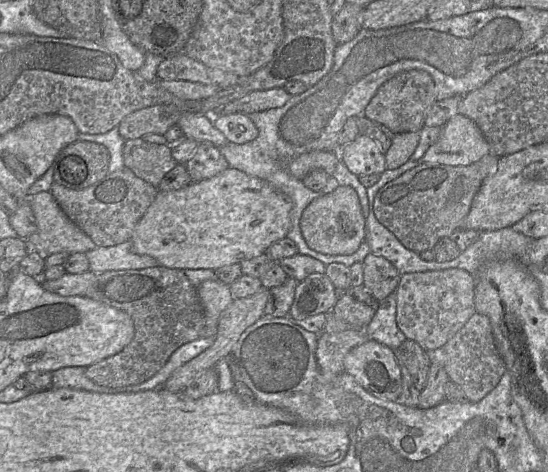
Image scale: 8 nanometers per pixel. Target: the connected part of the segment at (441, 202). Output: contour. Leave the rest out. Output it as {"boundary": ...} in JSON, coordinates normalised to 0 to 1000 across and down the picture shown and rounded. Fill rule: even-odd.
{"boundary":[[[891,326],[854,352],[766,345],[690,405],[684,458],[743,528],[763,538],[788,530],[805,504],[843,483],[865,417],[881,383],[905,362],[909,343],[911,333]]]}

